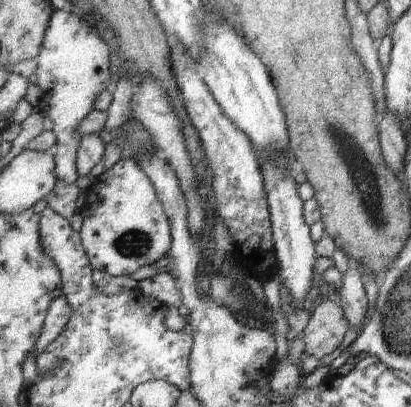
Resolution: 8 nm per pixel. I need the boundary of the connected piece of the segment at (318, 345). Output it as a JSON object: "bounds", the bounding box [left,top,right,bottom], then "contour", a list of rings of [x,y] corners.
{"bounds":[302,299,349,359],"contour":[[[328,299],[319,304],[302,331],[304,351],[307,355],[322,359],[334,353],[340,347],[344,333],[348,331],[349,325],[346,325],[345,317],[340,304],[336,305],[334,301]]]}

